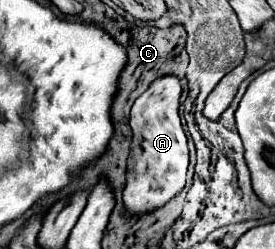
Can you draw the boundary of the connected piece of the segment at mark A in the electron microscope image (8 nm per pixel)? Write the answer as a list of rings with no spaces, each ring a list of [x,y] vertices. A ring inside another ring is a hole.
[[[166,75],[156,79],[142,97],[138,97],[130,111],[132,127],[132,151],[128,159],[128,183],[124,189],[126,211],[144,215],[152,209],[162,207],[174,195],[178,195],[186,183],[188,169],[188,147],[186,135],[178,117],[180,105],[180,81],[178,77]]]

